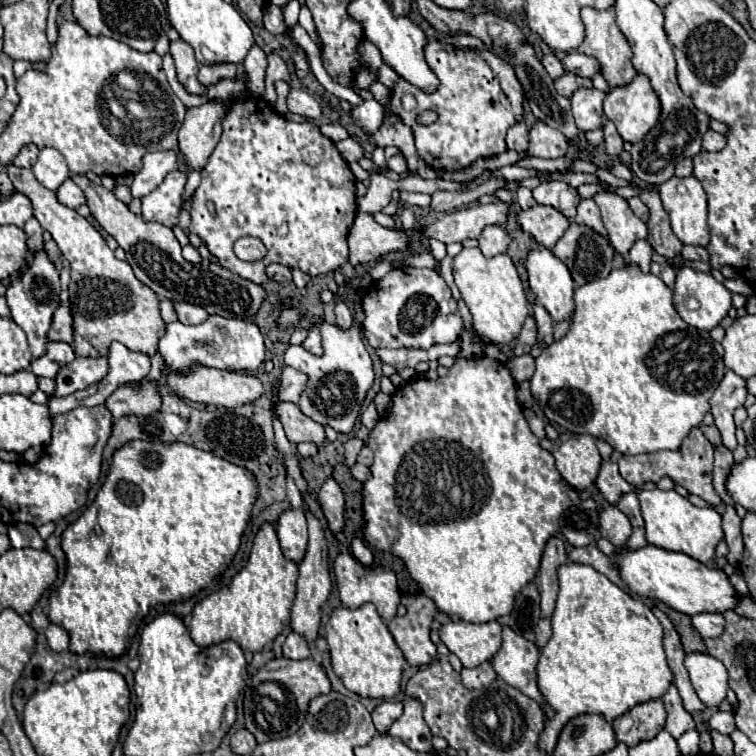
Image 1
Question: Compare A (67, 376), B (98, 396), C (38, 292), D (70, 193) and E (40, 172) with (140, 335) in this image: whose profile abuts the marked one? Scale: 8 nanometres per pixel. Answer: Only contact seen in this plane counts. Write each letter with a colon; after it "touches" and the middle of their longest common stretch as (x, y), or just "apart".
A: touches (92, 357)
B: touches (128, 348)
C: touches (38, 221)
D: touches (63, 203)
E: touches (39, 181)

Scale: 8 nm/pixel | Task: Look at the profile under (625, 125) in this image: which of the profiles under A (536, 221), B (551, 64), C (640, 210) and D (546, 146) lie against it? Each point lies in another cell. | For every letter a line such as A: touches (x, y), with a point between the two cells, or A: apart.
A: apart
B: apart
C: apart
D: apart

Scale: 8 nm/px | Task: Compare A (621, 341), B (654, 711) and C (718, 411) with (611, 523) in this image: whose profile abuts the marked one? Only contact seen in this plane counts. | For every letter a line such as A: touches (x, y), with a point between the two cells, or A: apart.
A: apart
B: apart
C: apart

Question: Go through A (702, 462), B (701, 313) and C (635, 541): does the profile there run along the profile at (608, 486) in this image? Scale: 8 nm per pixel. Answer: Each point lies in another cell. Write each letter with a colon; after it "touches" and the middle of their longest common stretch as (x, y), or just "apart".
A: touches (623, 477)
B: apart
C: apart

